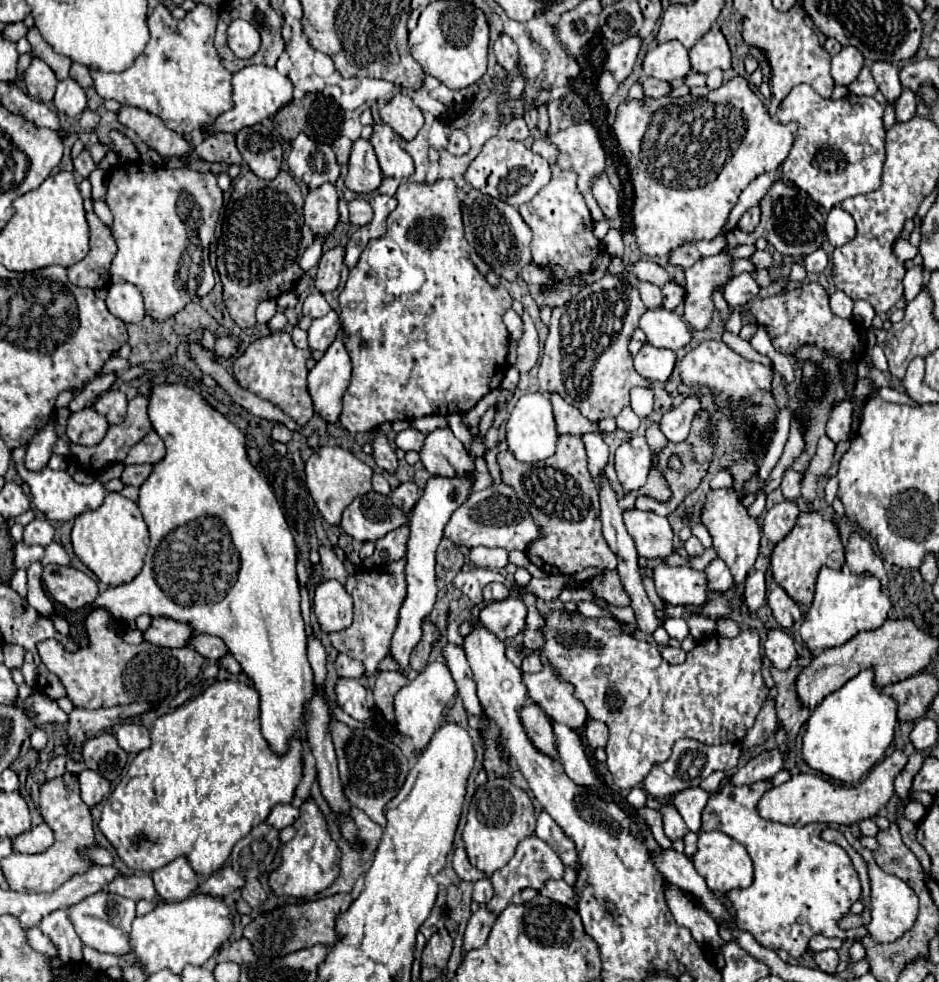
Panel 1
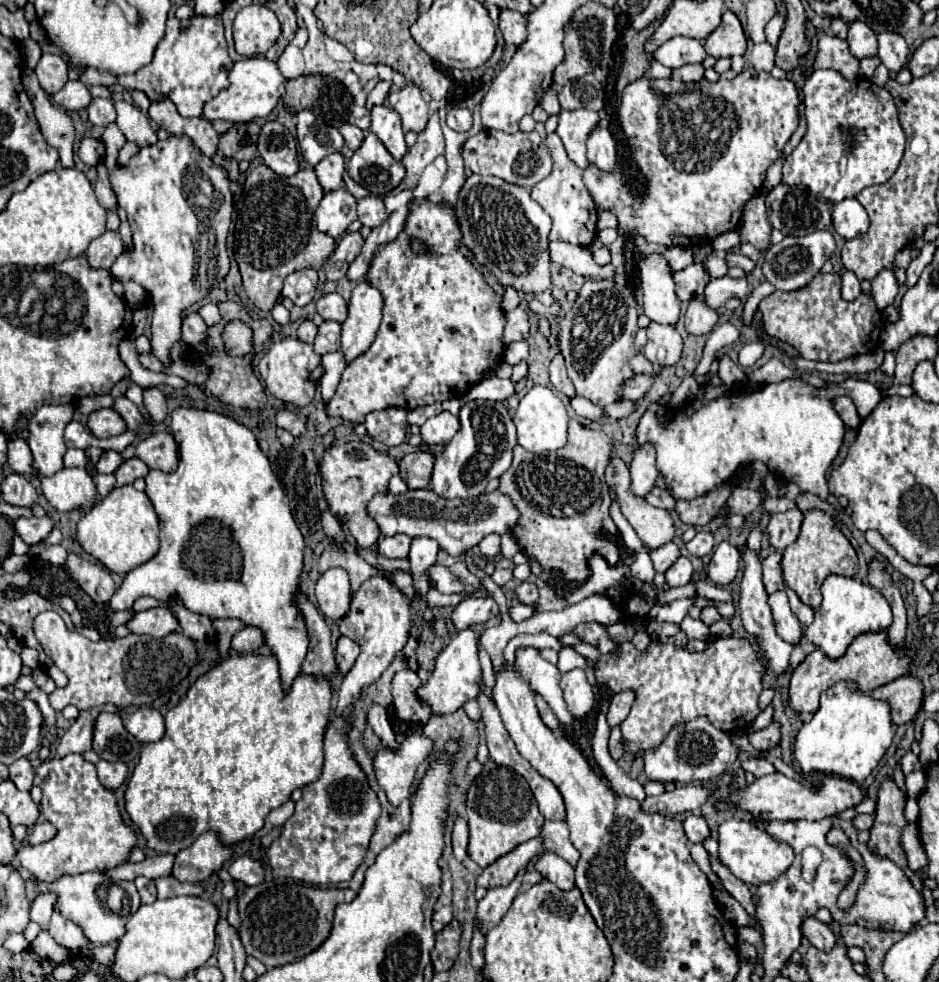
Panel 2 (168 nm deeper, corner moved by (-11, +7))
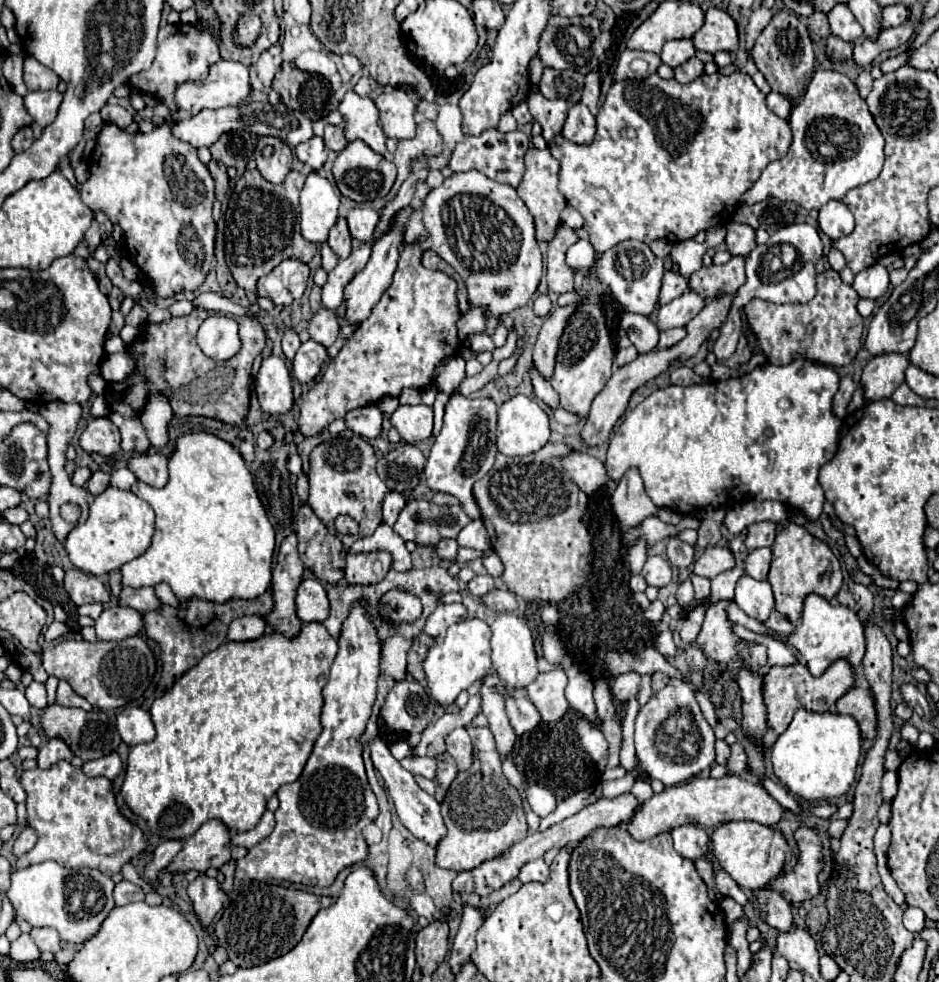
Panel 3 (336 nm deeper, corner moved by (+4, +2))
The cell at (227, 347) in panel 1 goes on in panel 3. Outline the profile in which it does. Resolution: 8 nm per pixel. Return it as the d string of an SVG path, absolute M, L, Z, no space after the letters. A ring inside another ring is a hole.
M195 308L189 316L171 318L163 324L149 324L147 332L139 336L131 346L127 346L129 354L135 358L135 372L123 382L109 382L105 388L107 406L123 416L139 416L145 408L145 398L149 392L161 392L169 398L173 406L173 414L183 416L209 416L223 420L227 424L243 424L249 412L249 376L251 366L257 354L261 354L265 346L263 326L249 316L235 316L239 322L239 338L243 348L237 356L227 362L211 360L197 346L195 334L201 322L213 316L213 310Z

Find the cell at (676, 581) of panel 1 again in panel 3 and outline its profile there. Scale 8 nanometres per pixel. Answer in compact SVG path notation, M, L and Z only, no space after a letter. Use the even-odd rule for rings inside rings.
M649 556L643 570L641 570L641 574L647 580L647 584L655 586L655 588L667 586L671 582L671 578L673 578L671 564L663 556Z

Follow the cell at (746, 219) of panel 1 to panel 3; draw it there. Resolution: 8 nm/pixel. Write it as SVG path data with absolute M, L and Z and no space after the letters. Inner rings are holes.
M741 222L727 224L727 236L725 236L727 250L731 256L747 256L757 244L755 244L755 230Z

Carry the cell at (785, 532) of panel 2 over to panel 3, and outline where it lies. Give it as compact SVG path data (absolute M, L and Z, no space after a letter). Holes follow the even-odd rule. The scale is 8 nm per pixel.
M757 522L749 526L749 534L745 538L747 550L757 550L757 548L767 548L773 544L777 534L777 524L775 522Z

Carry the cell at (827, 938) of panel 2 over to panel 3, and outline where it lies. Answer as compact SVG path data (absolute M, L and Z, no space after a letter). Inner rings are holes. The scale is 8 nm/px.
M765 888L757 890L755 908L761 914L761 918L779 932L789 932L795 924L791 904L777 892L771 892Z

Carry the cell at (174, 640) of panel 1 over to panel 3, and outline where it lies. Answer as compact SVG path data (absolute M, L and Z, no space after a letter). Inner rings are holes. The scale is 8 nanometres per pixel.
M127 606L107 608L95 620L97 640L111 640L111 642L139 636L143 632L143 626L145 626L143 614L133 608L127 608Z

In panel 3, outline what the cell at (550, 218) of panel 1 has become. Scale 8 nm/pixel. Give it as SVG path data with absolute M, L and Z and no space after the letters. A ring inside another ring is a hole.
M529 146L527 154L525 154L525 166L527 166L527 172L523 176L521 186L517 188L517 194L535 218L535 230L537 230L535 238L539 242L549 242L549 240L553 240L553 234L555 234L557 226L561 224L561 212L567 206L565 196L557 188L559 186L559 162L553 158L549 148L539 150L535 146Z

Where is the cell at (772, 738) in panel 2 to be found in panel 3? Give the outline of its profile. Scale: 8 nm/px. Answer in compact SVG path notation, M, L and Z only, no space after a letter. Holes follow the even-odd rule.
M741 744L731 746L731 758L729 758L727 768L731 770L729 774L743 774L747 770L747 754Z

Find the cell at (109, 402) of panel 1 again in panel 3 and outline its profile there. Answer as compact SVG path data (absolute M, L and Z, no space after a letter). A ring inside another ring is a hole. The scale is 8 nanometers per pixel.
M111 412L109 420L121 430L121 450L125 450L127 454L139 454L149 450L149 438L139 418L125 418L117 412Z

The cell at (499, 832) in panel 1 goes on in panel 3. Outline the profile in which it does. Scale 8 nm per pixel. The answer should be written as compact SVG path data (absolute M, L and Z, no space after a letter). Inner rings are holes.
M467 728L473 740L473 764L471 768L457 774L451 782L445 802L441 804L441 814L447 826L447 836L437 846L437 866L455 872L473 870L481 862L501 856L511 844L521 842L527 836L527 822L521 796L517 788L505 778L495 748L491 730Z

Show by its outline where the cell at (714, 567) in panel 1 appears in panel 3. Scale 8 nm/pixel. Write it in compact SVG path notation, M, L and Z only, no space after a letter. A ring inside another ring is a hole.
M707 546L703 550L703 554L695 560L693 564L693 572L697 576L709 578L713 580L717 574L729 570L735 566L735 558L731 554L729 548L721 548L721 546Z

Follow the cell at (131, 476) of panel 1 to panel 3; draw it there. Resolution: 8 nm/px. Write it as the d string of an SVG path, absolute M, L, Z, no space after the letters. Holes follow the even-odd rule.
M95 470L87 482L87 492L91 496L97 496L103 490L107 490L109 486L111 486L111 470Z

